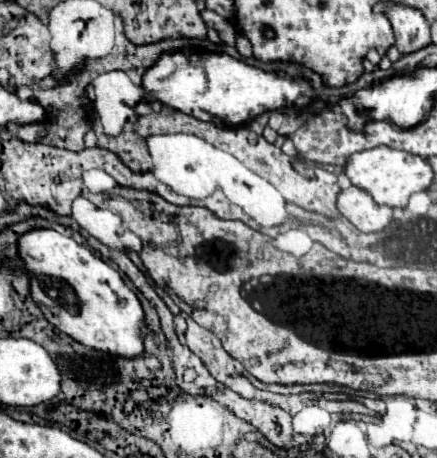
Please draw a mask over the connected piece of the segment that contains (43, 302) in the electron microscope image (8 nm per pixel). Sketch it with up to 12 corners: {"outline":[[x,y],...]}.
{"outline":[[55,230],[19,238],[31,296],[99,352],[143,354],[139,298]]}

